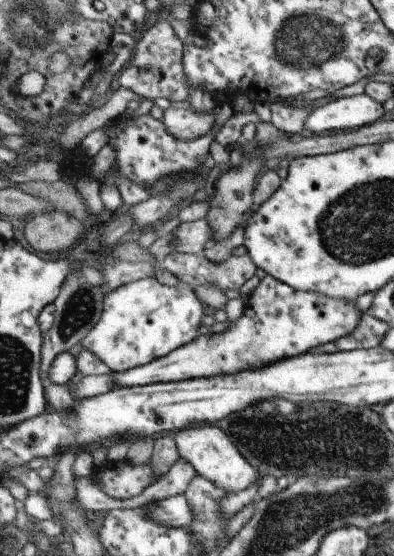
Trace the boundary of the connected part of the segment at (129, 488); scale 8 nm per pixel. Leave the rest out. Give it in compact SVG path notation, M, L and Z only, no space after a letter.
M128 462L117 468L104 468L96 472L97 483L103 486L102 491L111 498L129 501L145 493L161 476L154 475L149 462L133 466Z

